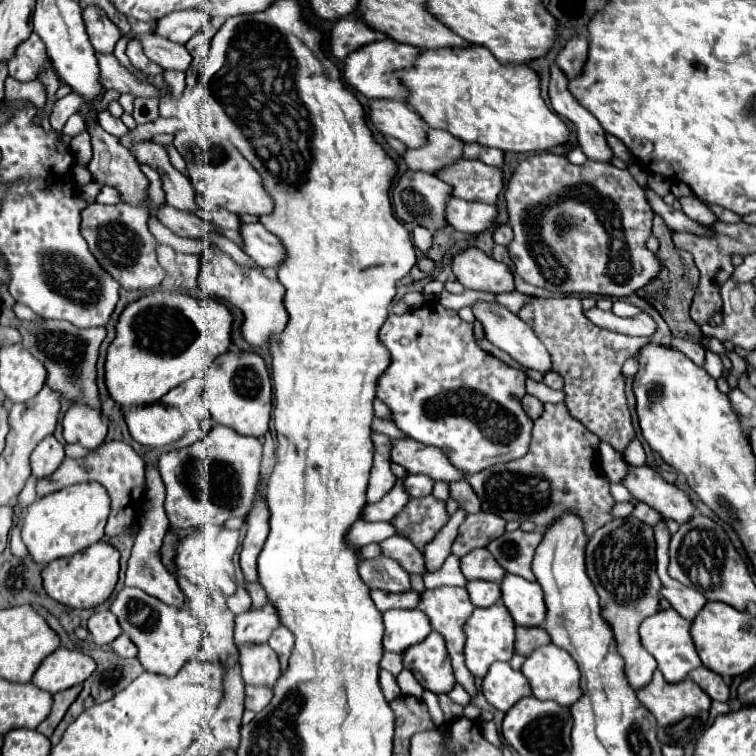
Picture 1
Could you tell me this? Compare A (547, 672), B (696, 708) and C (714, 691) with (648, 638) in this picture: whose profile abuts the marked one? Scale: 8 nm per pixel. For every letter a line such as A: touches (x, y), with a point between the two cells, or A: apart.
A: apart
B: touches (667, 680)
C: touches (695, 668)

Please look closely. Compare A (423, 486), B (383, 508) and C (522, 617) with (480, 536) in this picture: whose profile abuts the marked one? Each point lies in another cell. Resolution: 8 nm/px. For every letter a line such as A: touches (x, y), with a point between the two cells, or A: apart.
A: apart
B: apart
C: apart

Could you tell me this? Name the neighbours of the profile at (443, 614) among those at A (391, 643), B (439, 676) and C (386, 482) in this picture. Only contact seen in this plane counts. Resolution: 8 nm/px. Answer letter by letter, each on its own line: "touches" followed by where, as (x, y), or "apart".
A: touches (427, 617)
B: touches (448, 654)
C: apart

